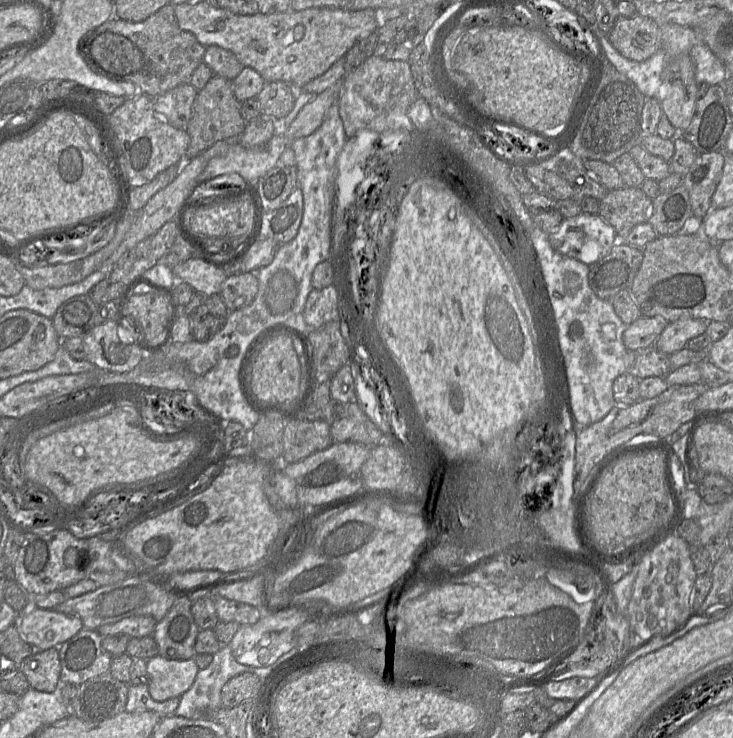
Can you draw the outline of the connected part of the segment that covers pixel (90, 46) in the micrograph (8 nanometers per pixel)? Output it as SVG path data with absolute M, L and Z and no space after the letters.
M167 4L141 22L129 22L112 17L80 39L80 46L97 65L100 75L112 80L129 81L150 97L157 97L178 85L189 83L194 70L203 62L206 46L195 35L181 29L174 15L174 6Z

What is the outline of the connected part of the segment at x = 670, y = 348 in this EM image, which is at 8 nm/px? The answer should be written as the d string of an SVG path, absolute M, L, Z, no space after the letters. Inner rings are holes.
M699 318L679 319L669 322L654 346L662 353L671 355L686 347L687 342L705 333L710 321Z

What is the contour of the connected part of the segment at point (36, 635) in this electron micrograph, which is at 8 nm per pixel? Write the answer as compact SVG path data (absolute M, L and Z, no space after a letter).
M30 607L18 614L13 625L34 651L59 647L84 628L79 617L52 609Z

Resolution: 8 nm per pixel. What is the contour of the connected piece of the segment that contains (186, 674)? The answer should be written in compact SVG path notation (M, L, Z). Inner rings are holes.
M156 655L146 662L148 692L157 702L181 697L192 686L199 671L193 659L168 660Z

